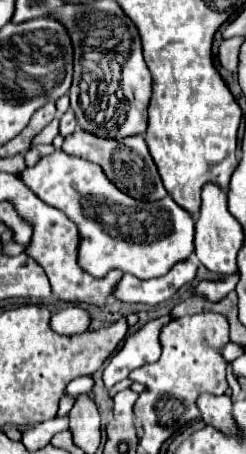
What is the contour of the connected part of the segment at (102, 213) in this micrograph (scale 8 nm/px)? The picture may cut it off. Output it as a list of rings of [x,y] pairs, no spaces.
[[[63,150],[53,152],[51,156],[41,158],[33,168],[25,168],[25,172],[21,174],[21,180],[27,184],[27,188],[39,196],[43,202],[47,202],[49,206],[61,208],[77,226],[79,226],[79,236],[81,236],[81,244],[79,244],[79,264],[85,272],[89,272],[91,276],[105,276],[109,270],[123,270],[129,272],[137,278],[157,278],[167,274],[177,262],[187,260],[193,254],[193,220],[191,214],[183,208],[179,208],[173,198],[163,198],[157,202],[139,202],[133,200],[131,196],[119,192],[103,174],[103,170],[93,164],[87,162],[83,158],[75,158],[71,154],[65,154]]]

